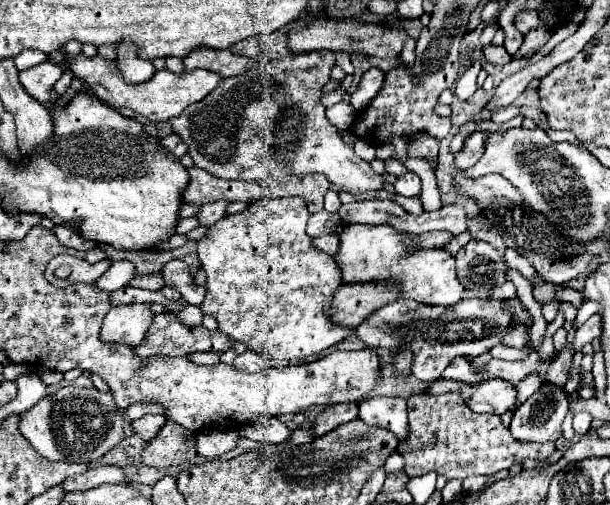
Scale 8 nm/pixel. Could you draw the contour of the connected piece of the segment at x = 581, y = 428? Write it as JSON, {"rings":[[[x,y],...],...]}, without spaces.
{"rings":[[[580,412],[580,414],[574,414],[574,432],[576,434],[586,434],[588,430],[590,430],[590,422],[592,422],[592,416],[590,414],[584,414],[584,412]]]}

